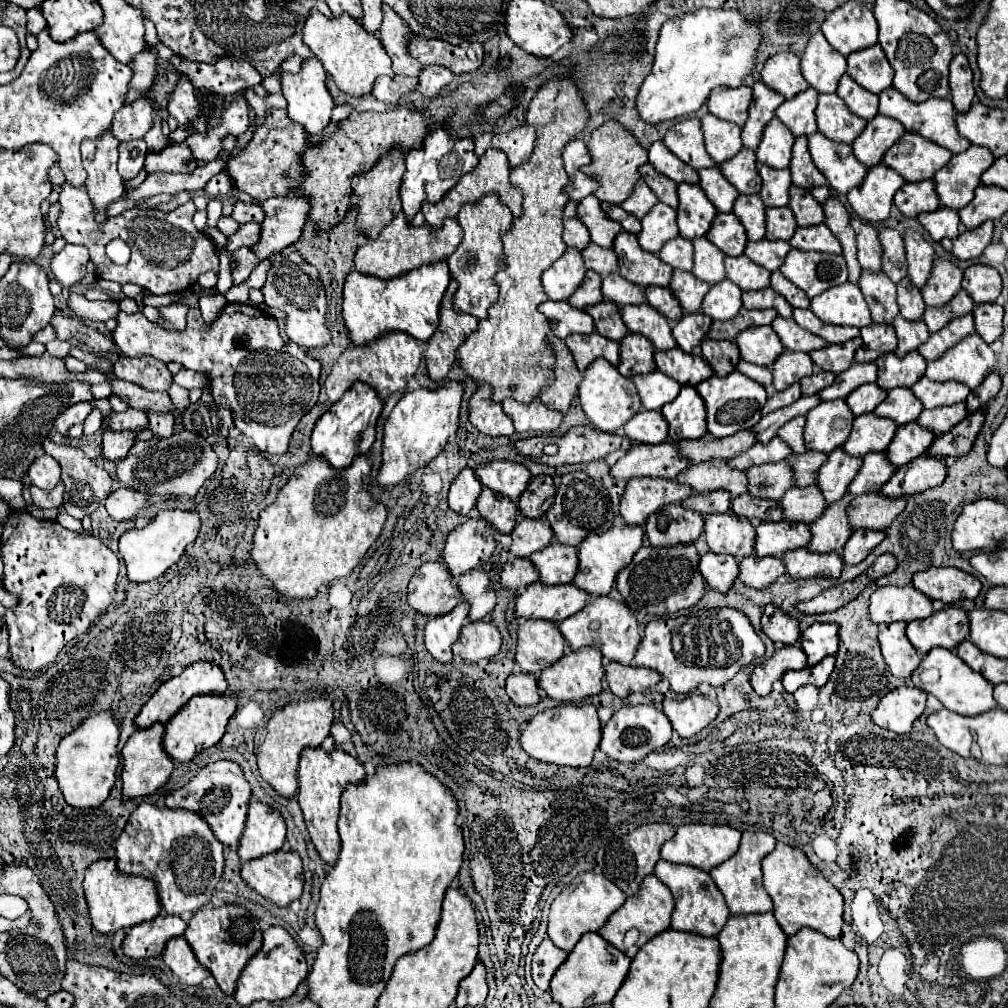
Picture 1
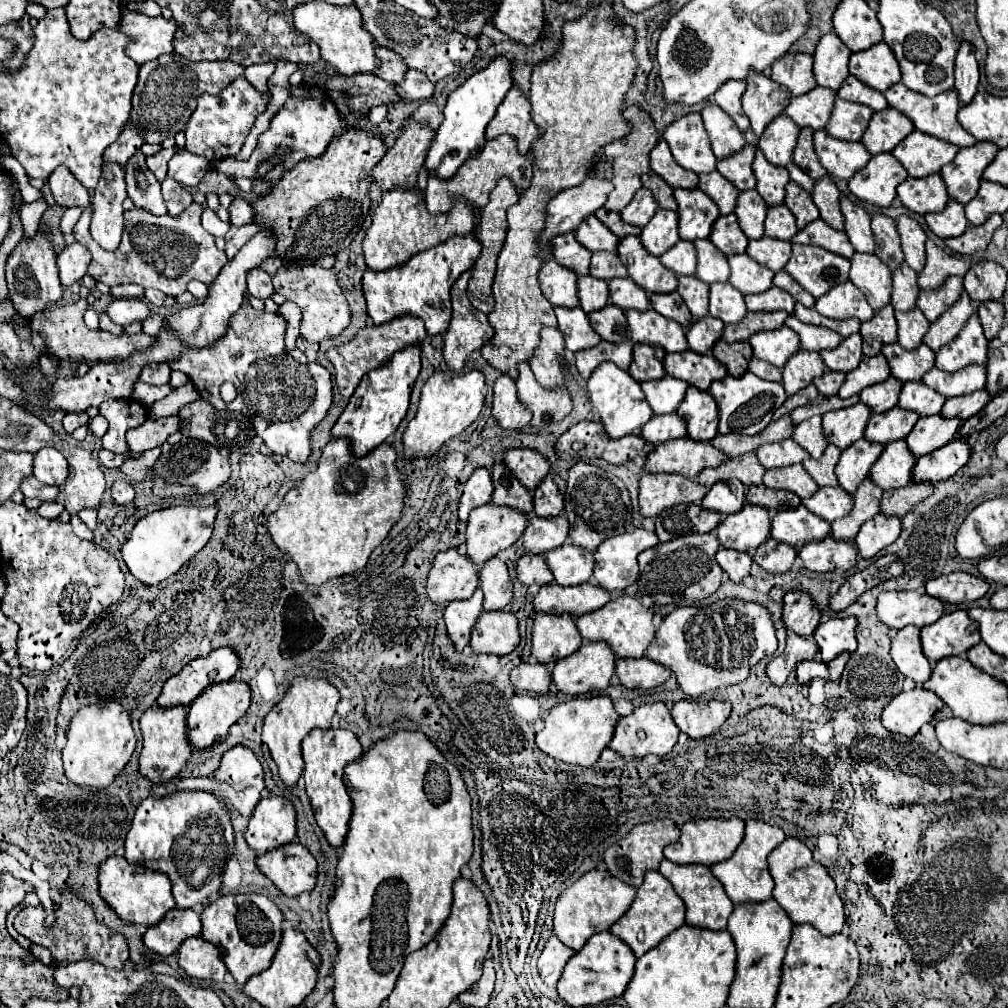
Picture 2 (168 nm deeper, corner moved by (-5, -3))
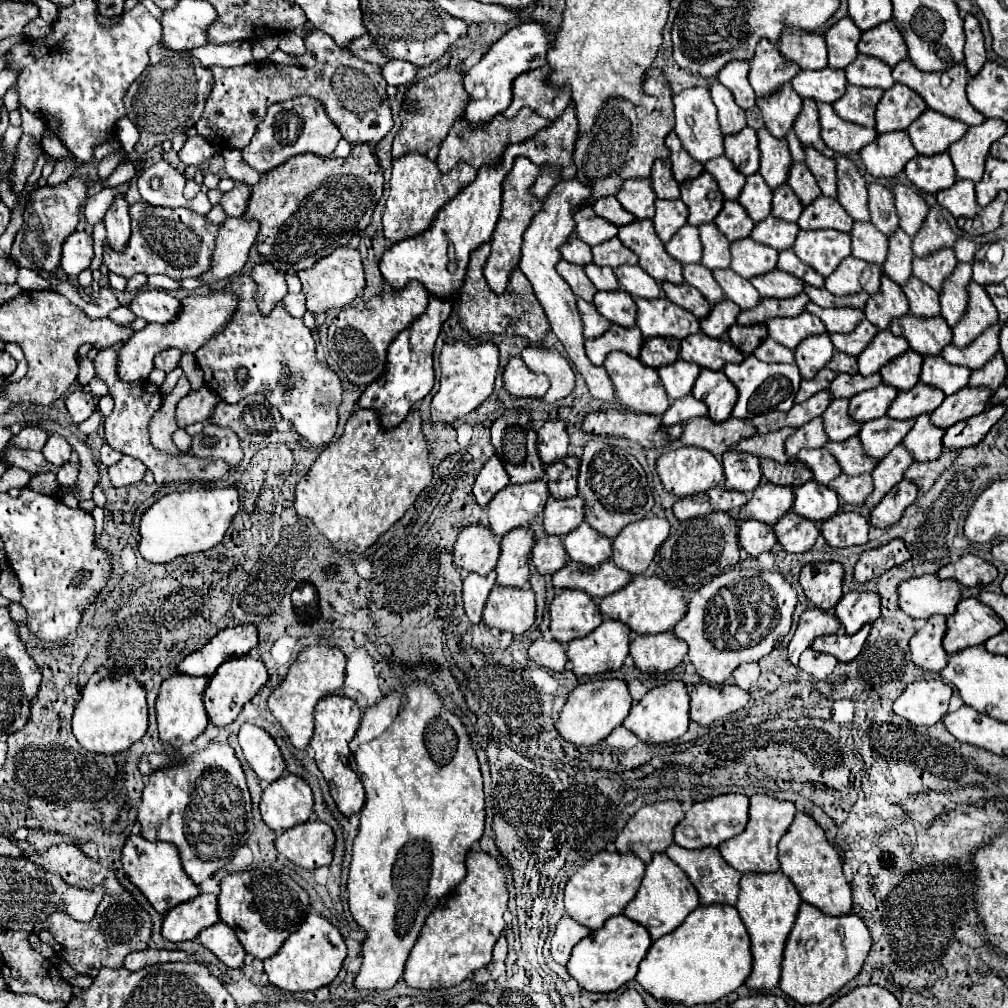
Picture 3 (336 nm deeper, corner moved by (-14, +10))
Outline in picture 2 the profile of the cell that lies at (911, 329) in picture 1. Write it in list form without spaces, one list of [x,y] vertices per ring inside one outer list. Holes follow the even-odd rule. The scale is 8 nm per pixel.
[[[917,307],[907,313],[895,313],[895,319],[899,325],[899,343],[905,349],[917,349],[929,329],[929,321]]]

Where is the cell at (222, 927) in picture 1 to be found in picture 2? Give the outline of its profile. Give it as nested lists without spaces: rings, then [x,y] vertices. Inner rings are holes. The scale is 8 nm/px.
[[[259,893],[221,895],[215,903],[209,903],[203,909],[201,923],[203,939],[215,943],[221,949],[227,969],[239,985],[245,985],[249,977],[261,973],[271,965],[283,933],[281,909],[269,897]]]

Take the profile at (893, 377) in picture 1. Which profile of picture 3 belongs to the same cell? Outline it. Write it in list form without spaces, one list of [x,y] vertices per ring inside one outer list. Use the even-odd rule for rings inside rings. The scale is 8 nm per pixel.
[[[908,314],[892,320],[890,330],[894,336],[906,338],[910,348],[922,356],[940,354],[952,340],[952,330],[944,324],[942,316],[936,316],[936,320],[916,320],[916,316]]]

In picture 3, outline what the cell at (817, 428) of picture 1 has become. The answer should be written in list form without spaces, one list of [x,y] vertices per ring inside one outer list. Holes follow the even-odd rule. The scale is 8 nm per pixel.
[[[880,384],[874,390],[860,392],[850,398],[848,414],[854,422],[860,422],[860,424],[882,418],[886,414],[888,406],[892,404],[892,400],[896,398],[896,394],[898,392],[894,388],[888,388],[886,384]]]

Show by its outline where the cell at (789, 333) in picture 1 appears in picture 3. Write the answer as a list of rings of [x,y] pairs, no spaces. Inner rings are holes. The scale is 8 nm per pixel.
[[[812,302],[806,304],[806,312],[820,316],[828,334],[836,334],[836,332],[848,334],[856,328],[860,318],[864,318],[864,312],[856,308],[820,308]]]

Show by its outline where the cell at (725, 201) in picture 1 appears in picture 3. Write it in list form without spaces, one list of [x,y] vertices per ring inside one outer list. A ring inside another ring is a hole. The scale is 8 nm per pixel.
[[[726,156],[712,158],[704,166],[716,178],[726,200],[736,200],[740,196],[742,186],[746,182],[746,176],[742,172],[736,172],[736,166]]]

